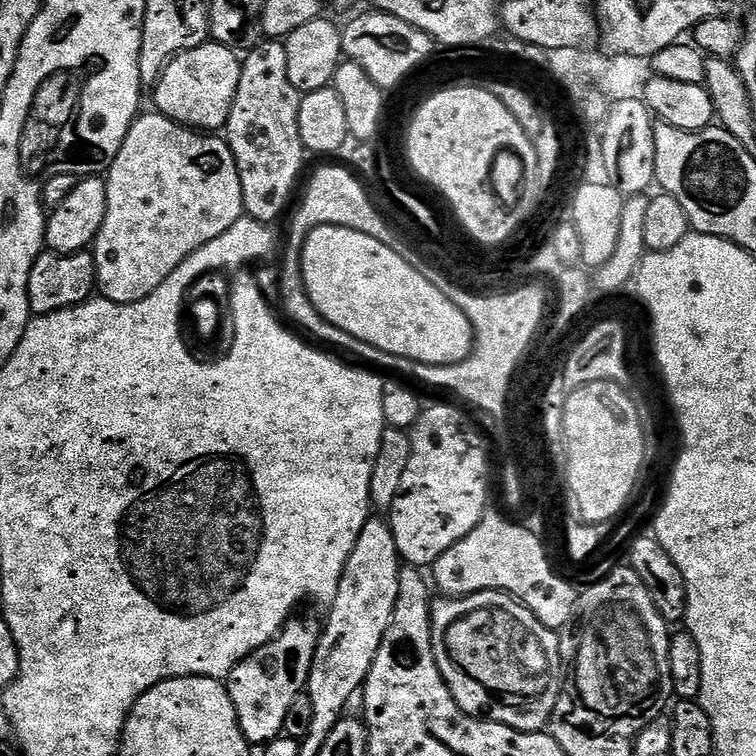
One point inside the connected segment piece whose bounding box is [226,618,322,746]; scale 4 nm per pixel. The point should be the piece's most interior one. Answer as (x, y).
(263, 686)

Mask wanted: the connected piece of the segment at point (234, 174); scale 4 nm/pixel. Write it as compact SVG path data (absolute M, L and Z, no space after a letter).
M155 110L147 112L137 116L136 121L132 123L122 142L122 150L118 150L114 162L108 167L106 218L102 222L102 230L94 241L96 283L99 295L103 299L113 300L119 304L138 302L142 298L154 294L154 290L158 290L158 286L162 286L162 282L166 282L166 278L170 278L170 274L174 274L174 270L178 270L178 266L182 266L182 262L186 262L186 258L190 258L190 254L194 254L194 250L206 246L206 242L214 242L214 238L218 238L218 234L226 234L226 230L230 230L230 226L234 226L234 222L238 222L241 216L245 215L242 202L242 182L238 178L238 166L234 162L234 154L230 150L227 140L216 134L205 134L203 131L193 130L183 123L170 119L169 116L160 115Z

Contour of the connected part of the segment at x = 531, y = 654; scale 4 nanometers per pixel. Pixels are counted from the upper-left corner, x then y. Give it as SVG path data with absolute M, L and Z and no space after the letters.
M475 592L469 596L454 596L451 598L438 598L432 600L432 645L434 646L434 658L438 662L438 670L442 678L447 682L450 694L454 702L466 715L473 716L476 720L489 720L502 726L510 726L519 732L538 732L549 727L552 711L560 697L562 676L560 680L560 668L562 672L562 660L560 664L560 640L553 629L542 626L538 618L525 604L508 595L506 592Z

